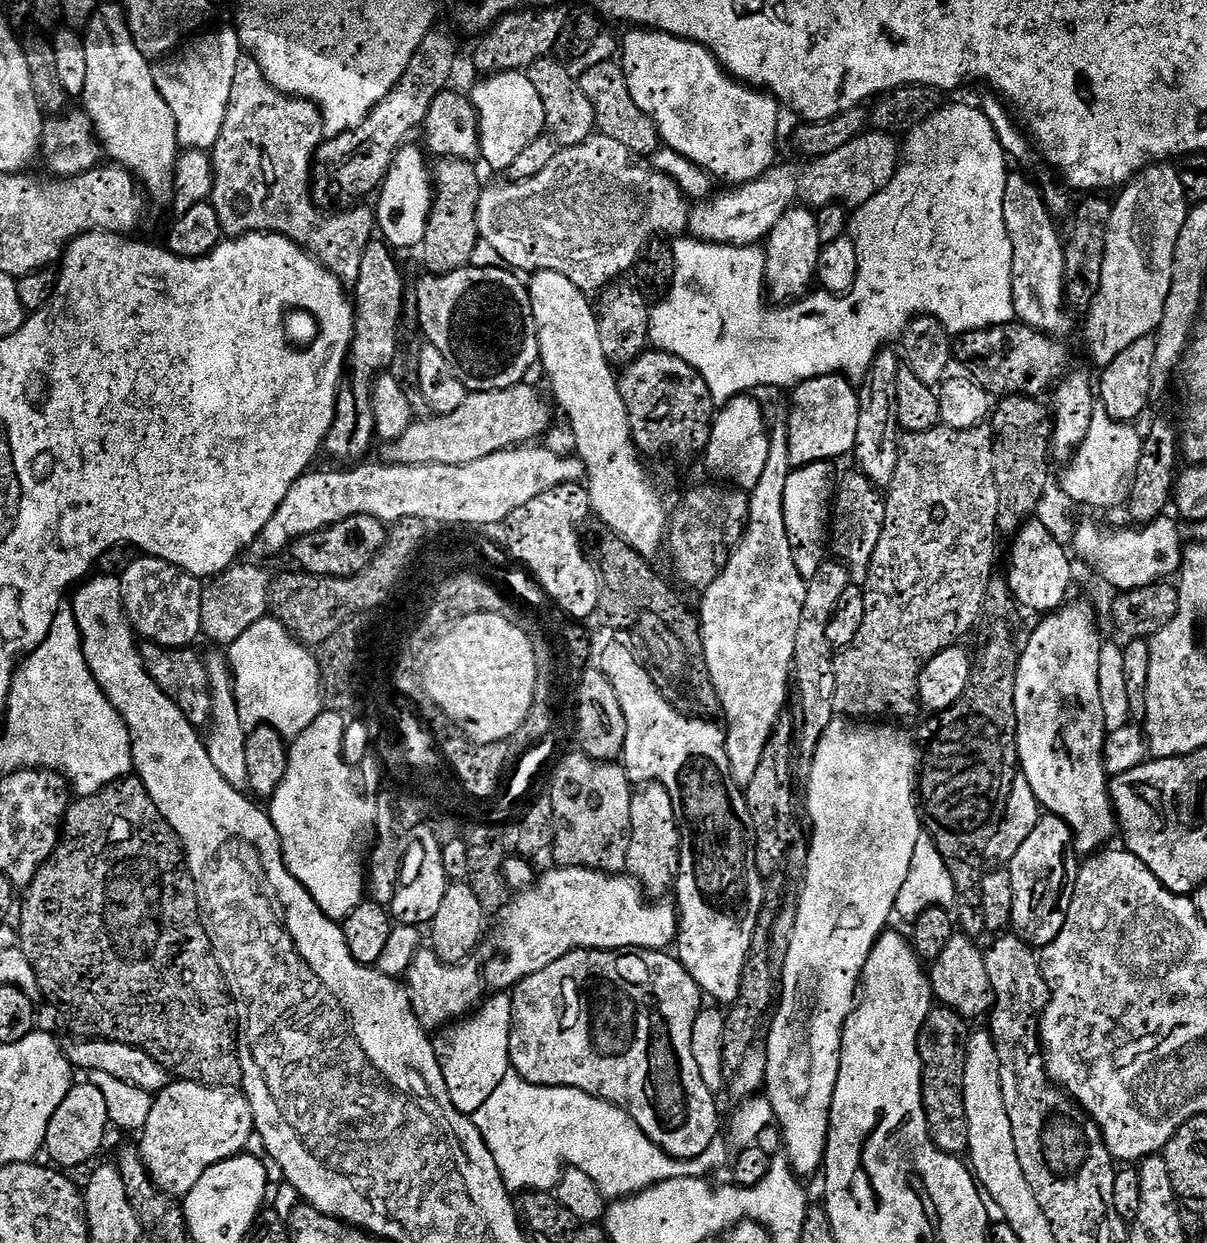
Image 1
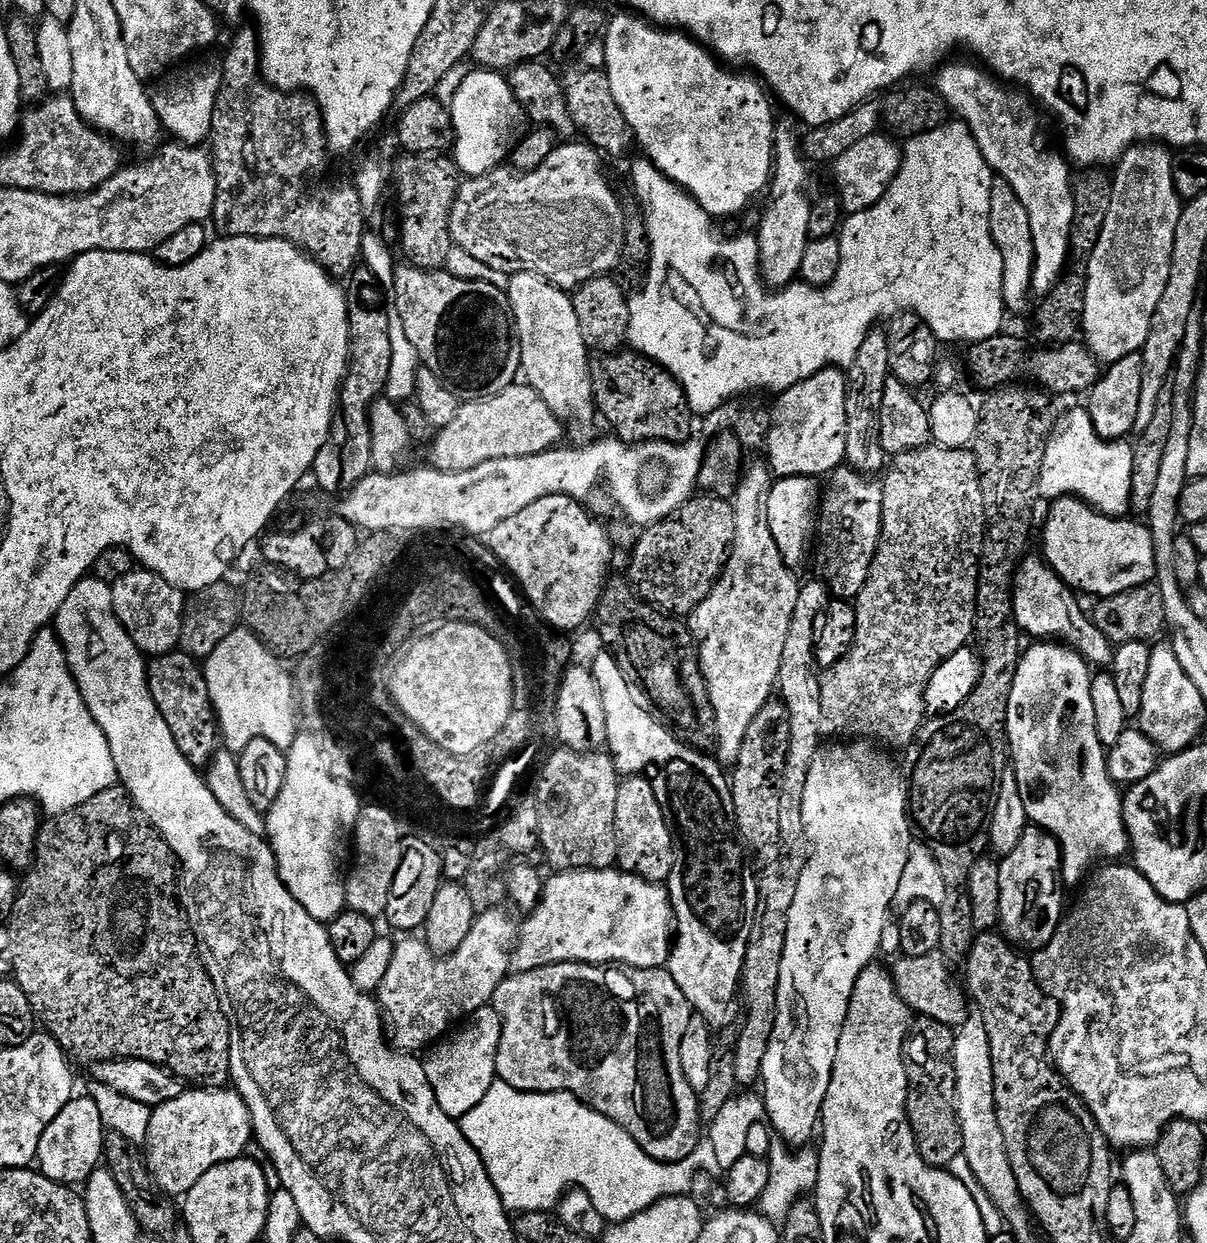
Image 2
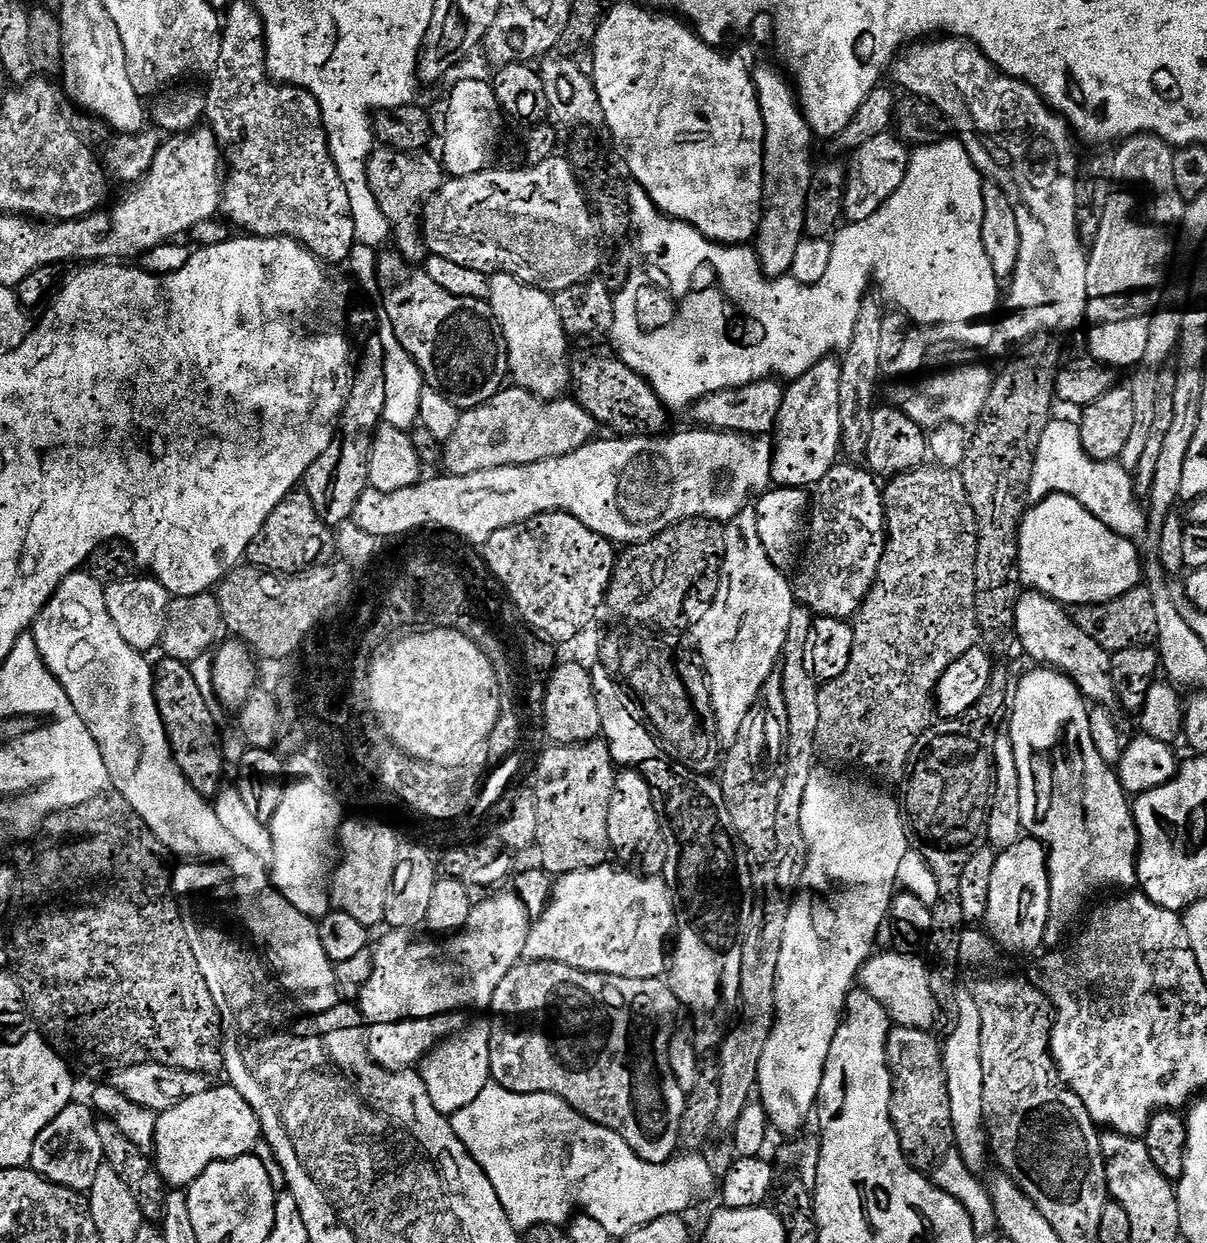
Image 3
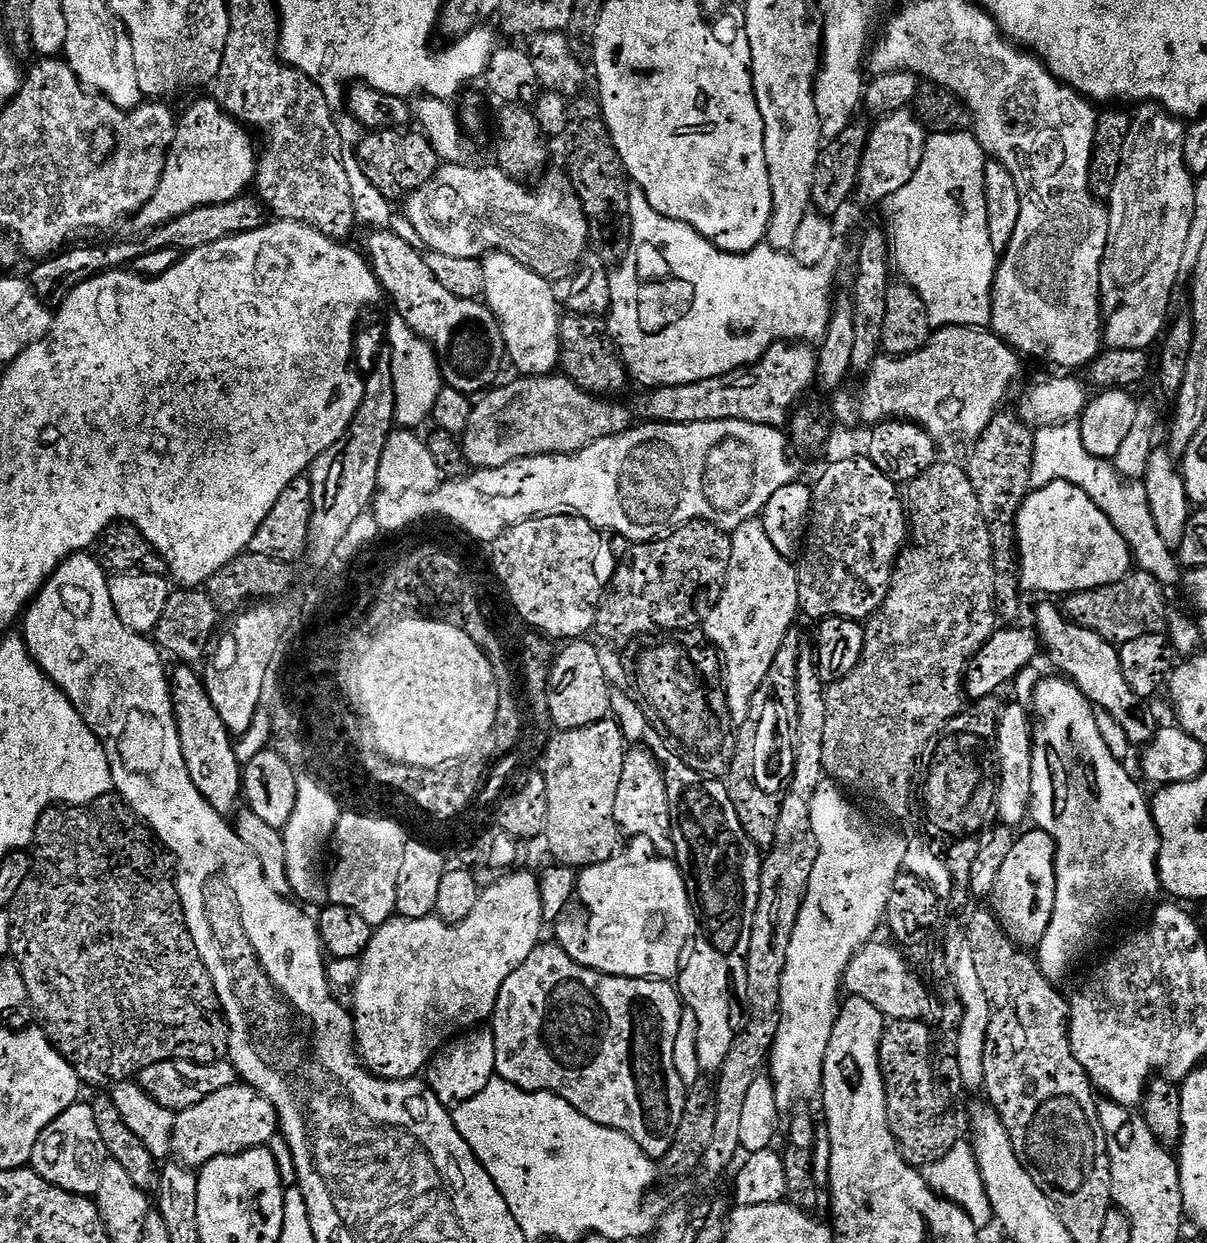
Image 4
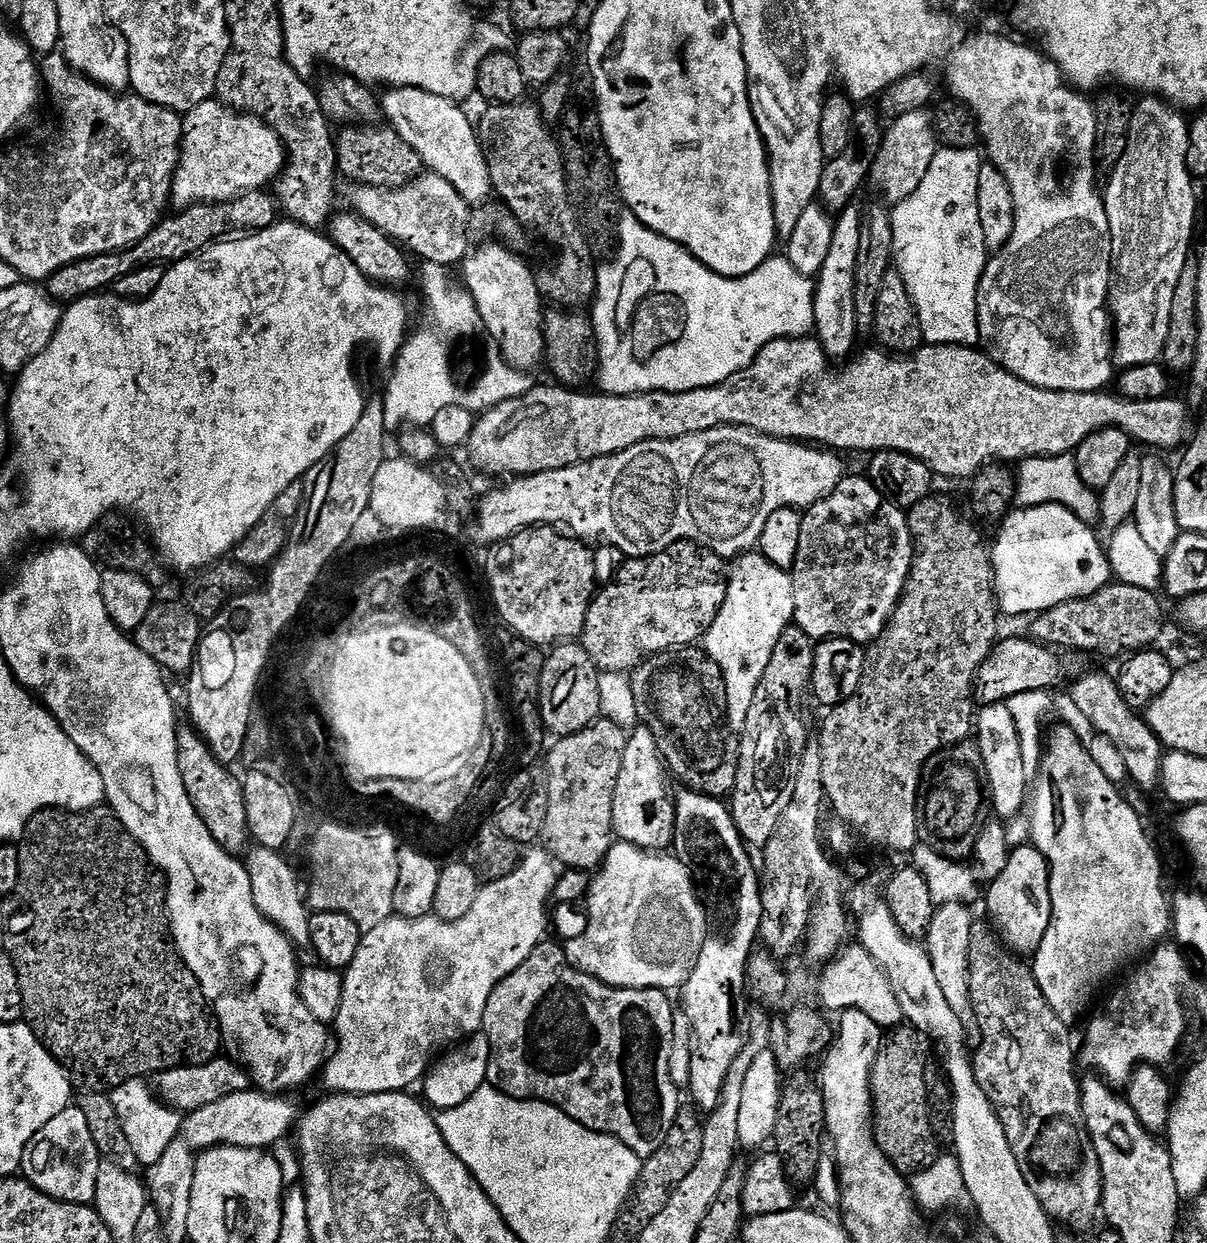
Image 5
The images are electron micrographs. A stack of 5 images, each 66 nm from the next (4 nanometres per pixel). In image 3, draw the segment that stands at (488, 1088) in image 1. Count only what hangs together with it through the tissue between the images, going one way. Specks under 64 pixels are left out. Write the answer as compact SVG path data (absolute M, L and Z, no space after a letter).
M484 1020L467 1024L453 1032L447 1040L441 1040L418 1068L434 1106L449 1118L458 1110L470 1106L470 1102L474 1102L492 1080L492 1028Z

